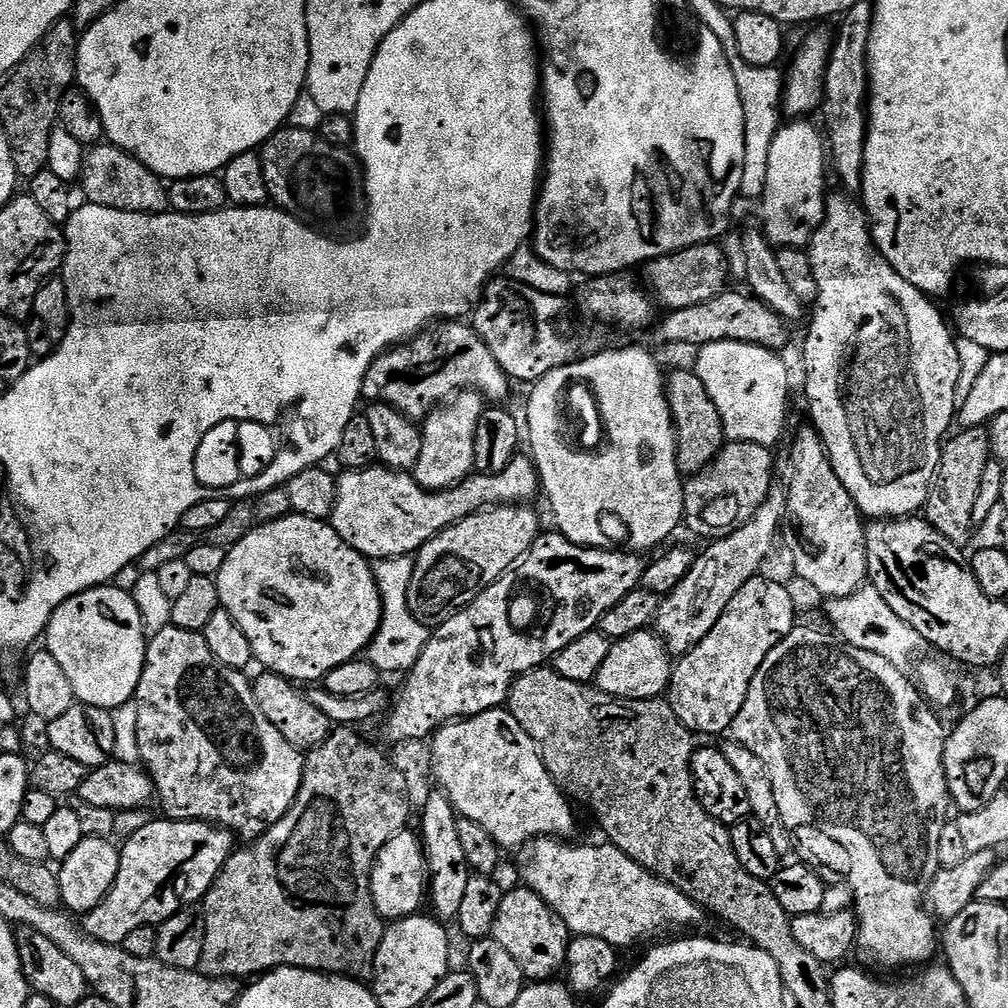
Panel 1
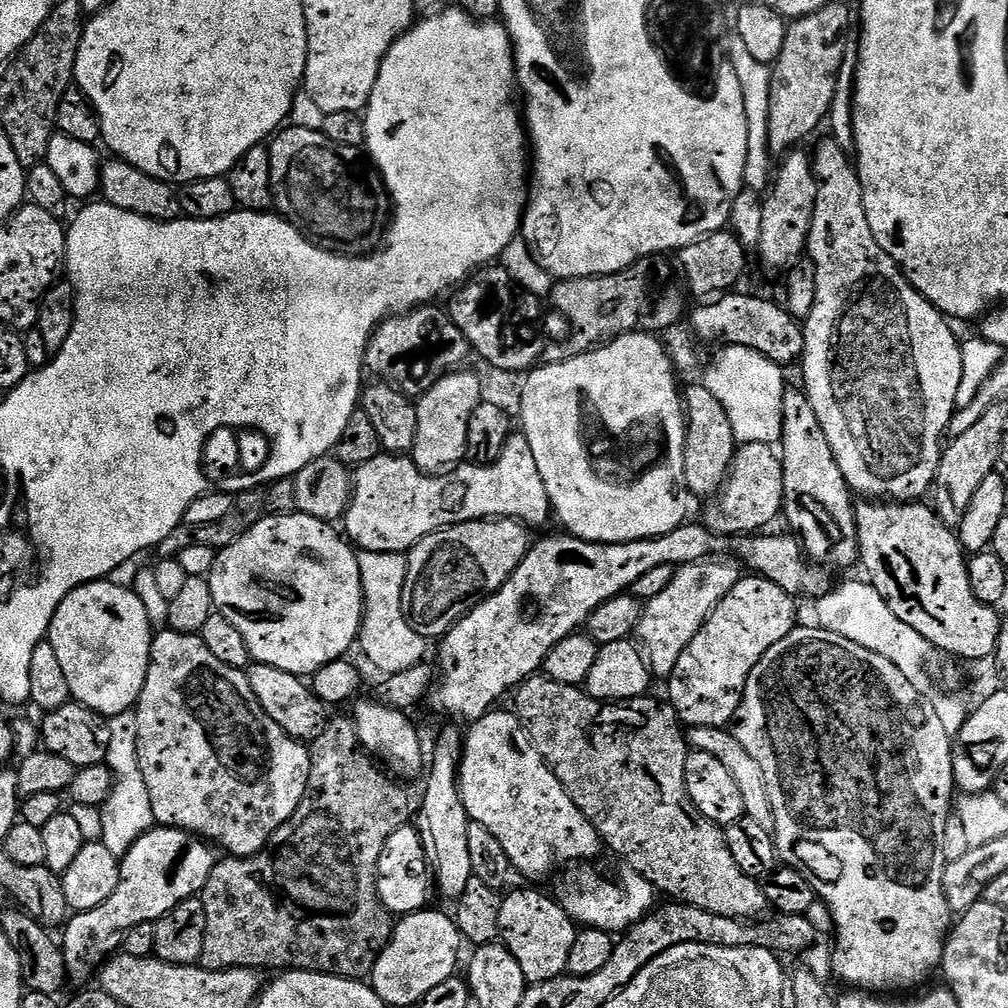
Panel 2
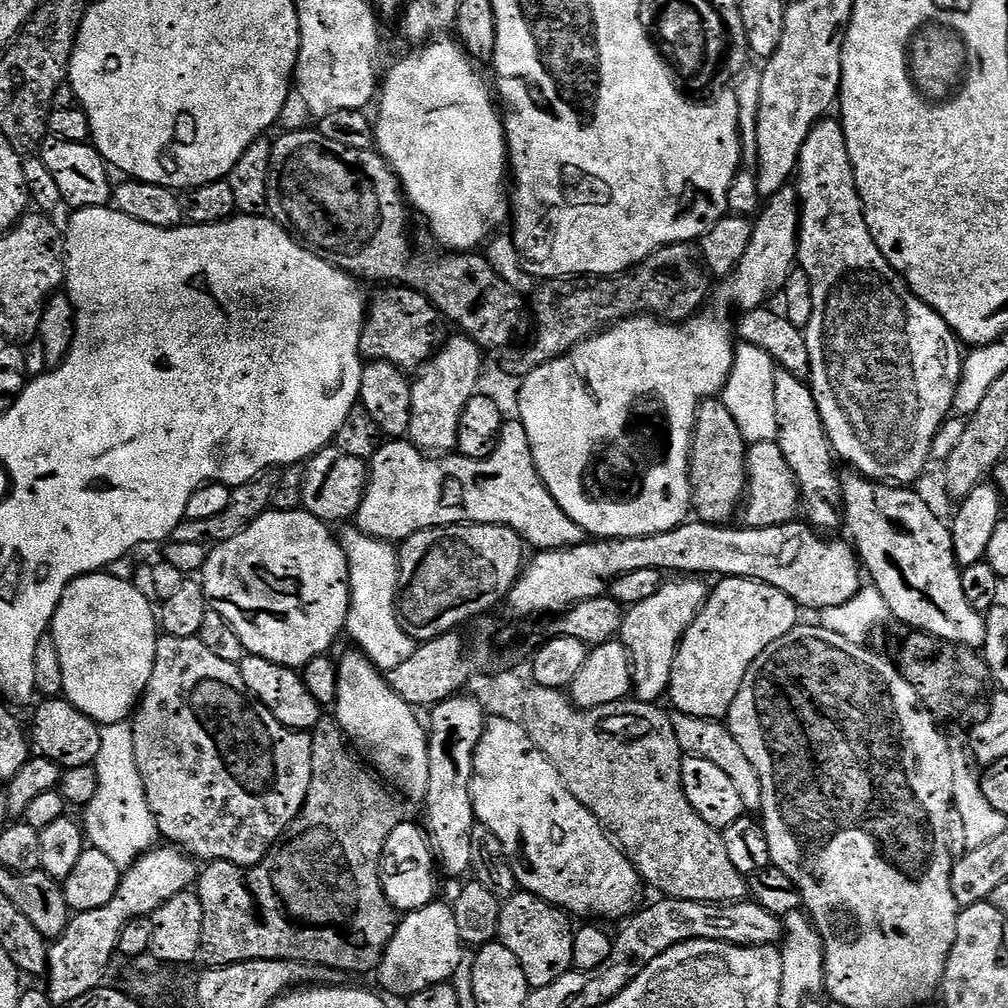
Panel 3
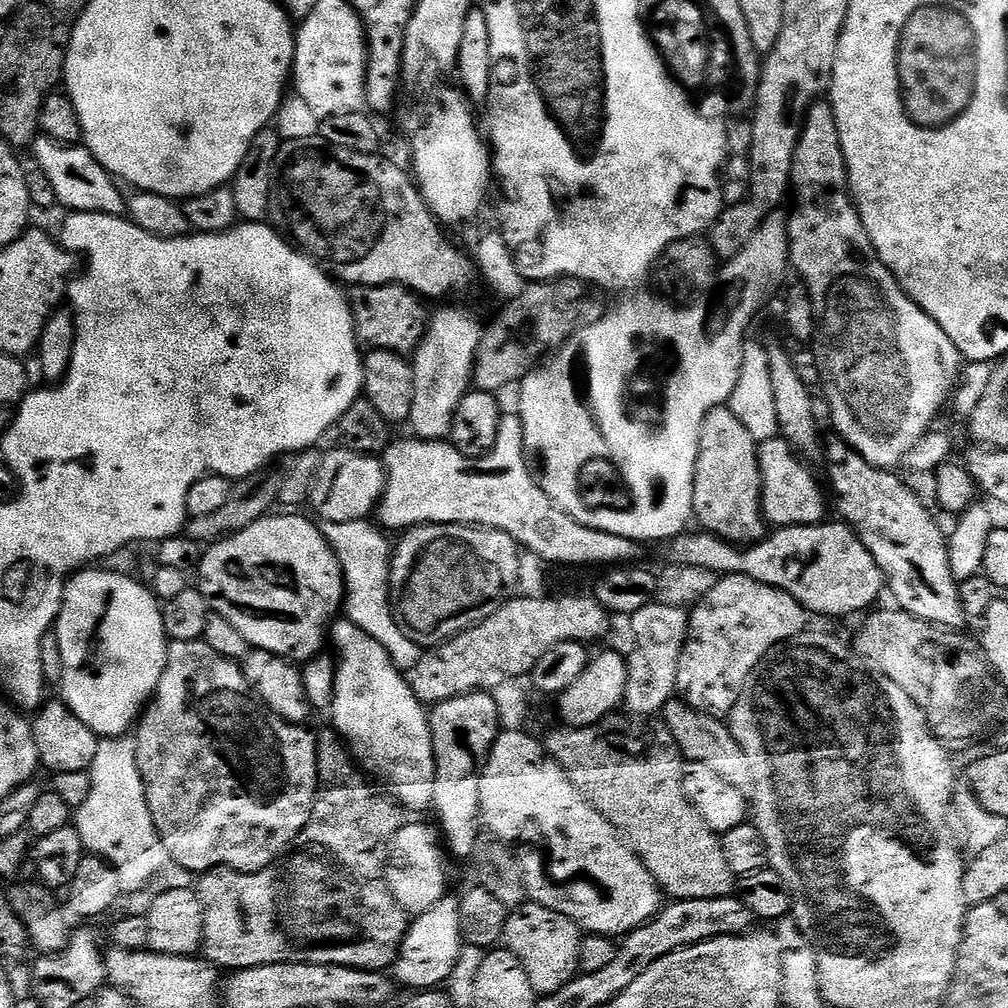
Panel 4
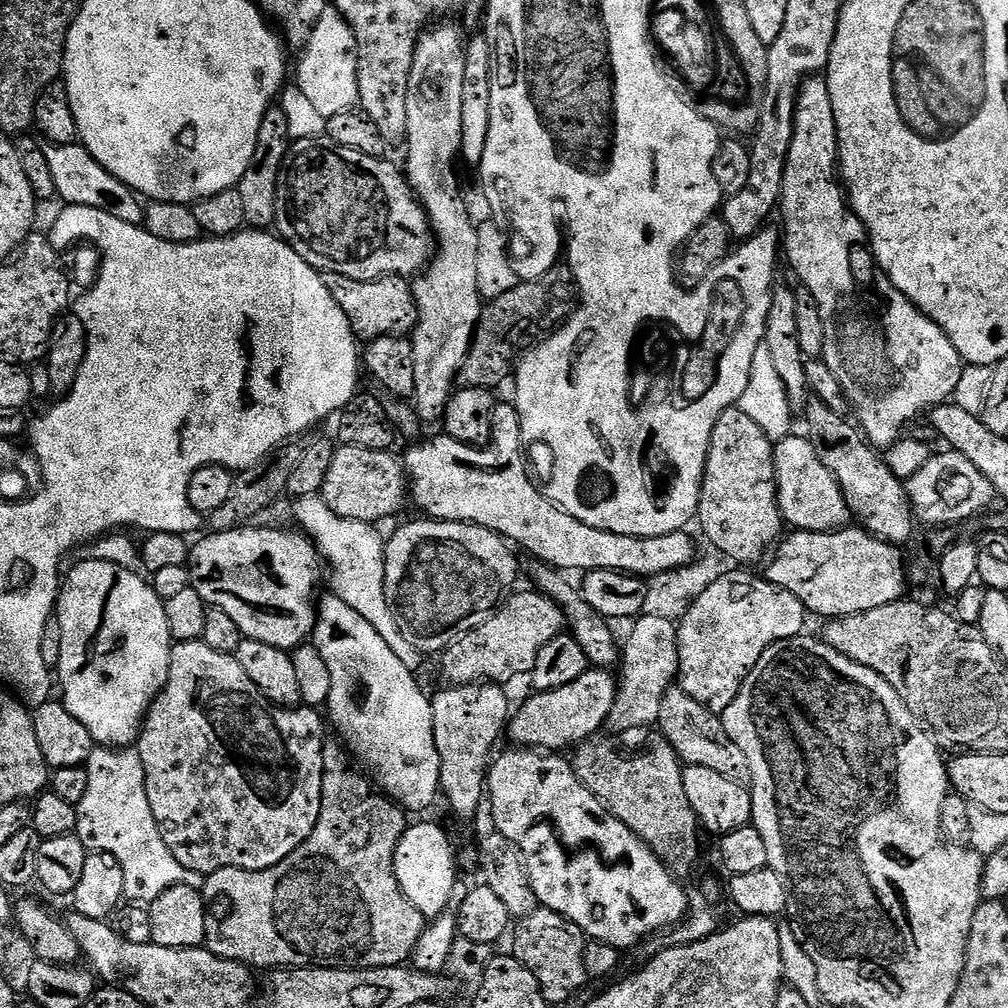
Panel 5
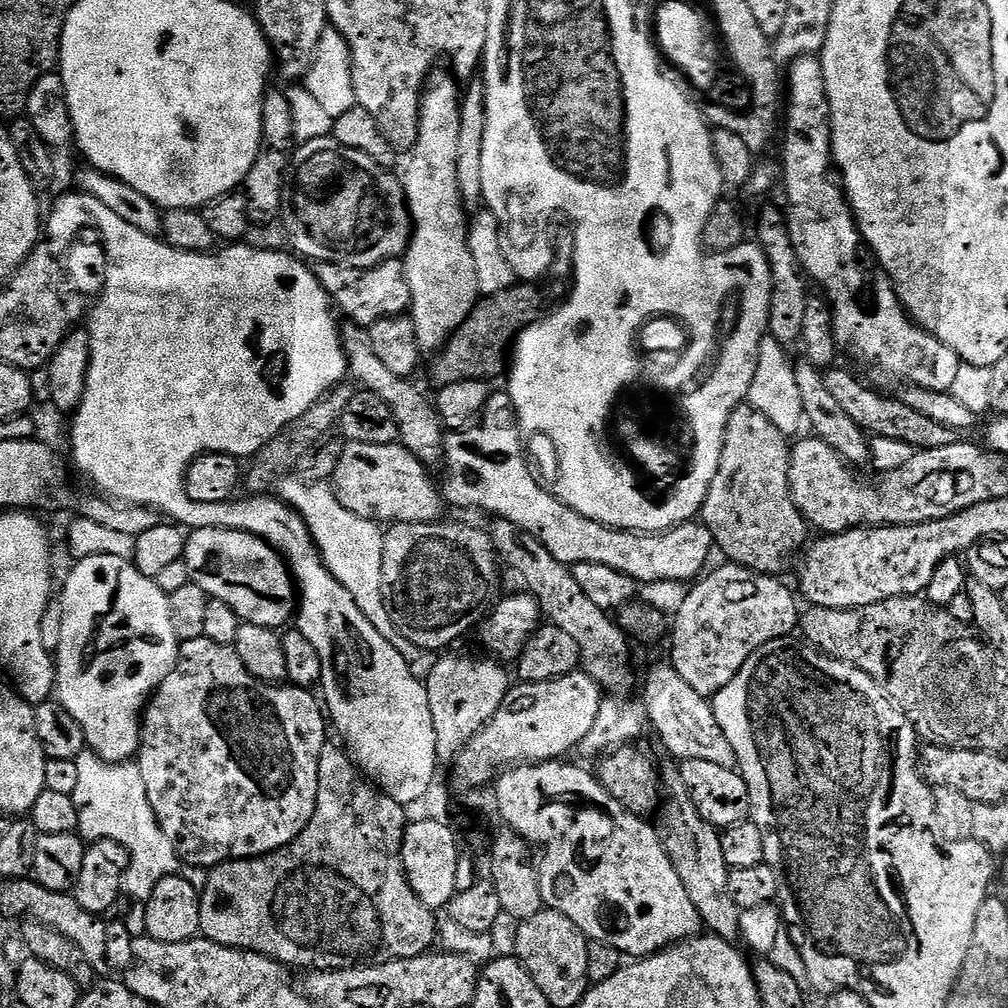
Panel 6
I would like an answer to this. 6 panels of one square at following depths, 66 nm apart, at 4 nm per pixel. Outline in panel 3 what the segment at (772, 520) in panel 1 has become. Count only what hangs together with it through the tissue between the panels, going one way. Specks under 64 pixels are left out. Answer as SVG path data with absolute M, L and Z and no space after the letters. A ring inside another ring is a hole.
M672 578L661 583L658 594L631 605L624 613L620 636L632 656L632 692L635 699L654 704L665 699L680 643L694 618L708 601L709 585L700 578Z

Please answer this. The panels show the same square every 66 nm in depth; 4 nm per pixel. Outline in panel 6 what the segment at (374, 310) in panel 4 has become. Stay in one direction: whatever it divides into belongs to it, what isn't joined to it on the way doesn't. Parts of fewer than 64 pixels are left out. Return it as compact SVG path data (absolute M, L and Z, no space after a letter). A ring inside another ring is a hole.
M403 259L387 260L373 268L351 268L319 262L314 271L328 299L339 311L341 308L348 315L347 319L351 323L358 324L361 328L369 329L379 320L405 315L412 307Z

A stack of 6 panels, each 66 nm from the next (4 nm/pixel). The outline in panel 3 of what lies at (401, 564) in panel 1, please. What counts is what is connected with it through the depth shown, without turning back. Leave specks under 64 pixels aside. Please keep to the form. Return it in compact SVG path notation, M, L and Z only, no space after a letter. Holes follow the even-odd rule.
M348 526L344 533L339 533L338 539L342 550L348 559L348 581L352 605L348 611L347 635L352 635L357 644L364 648L363 655L371 660L381 670L391 670L402 666L406 658L414 651L414 642L402 630L400 617L396 610L396 594L399 592L398 578L400 577L400 558L395 543L379 540L368 536L355 526Z

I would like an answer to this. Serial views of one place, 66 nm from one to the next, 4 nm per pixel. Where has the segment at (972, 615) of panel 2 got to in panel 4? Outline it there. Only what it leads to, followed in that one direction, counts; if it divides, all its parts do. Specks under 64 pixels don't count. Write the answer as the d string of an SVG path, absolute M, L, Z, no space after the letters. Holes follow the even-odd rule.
M839 438L825 439L822 444L824 452L824 468L828 471L828 480L832 483L832 492L836 495L836 504L840 507L843 523L847 524L856 537L870 550L870 554L882 570L887 591L897 600L903 611L912 616L922 618L941 628L959 629L960 623L965 623L966 617L960 601L960 585L950 570L950 554L946 532L936 525L934 517L928 513L928 508L916 497L916 492L908 484L903 484L896 477L895 471L886 468L875 468L858 450Z

